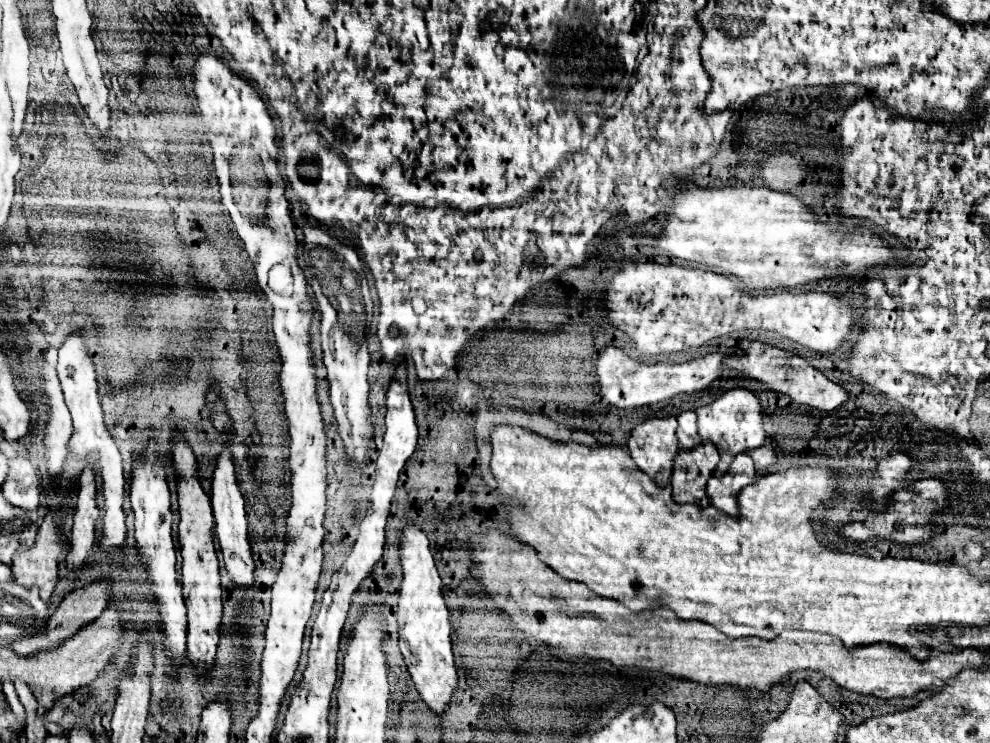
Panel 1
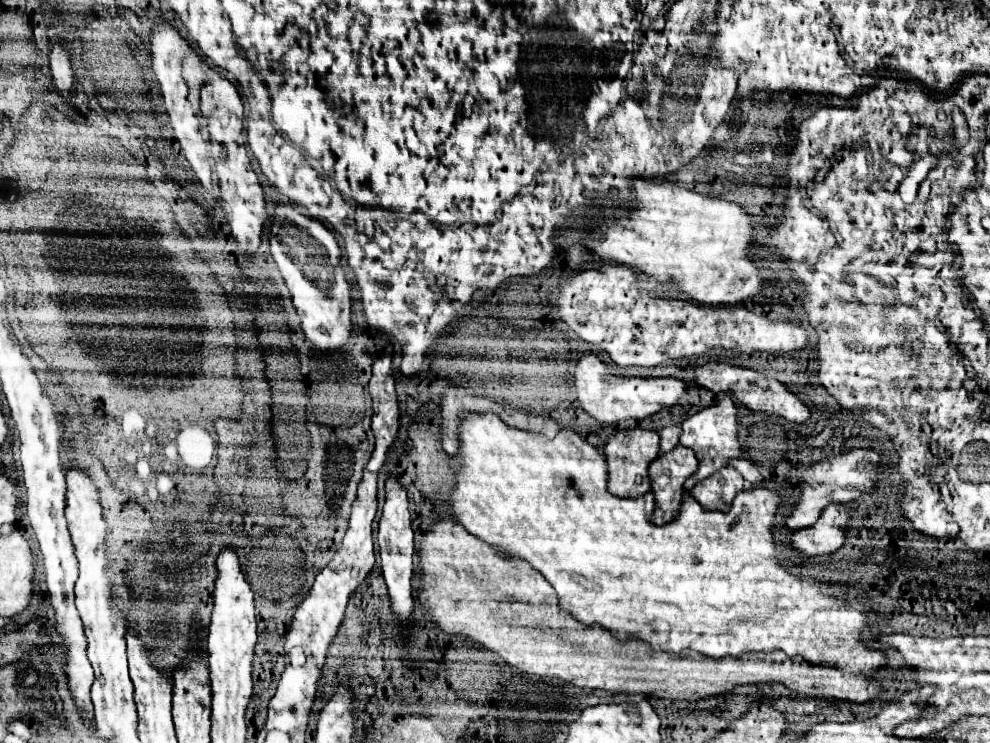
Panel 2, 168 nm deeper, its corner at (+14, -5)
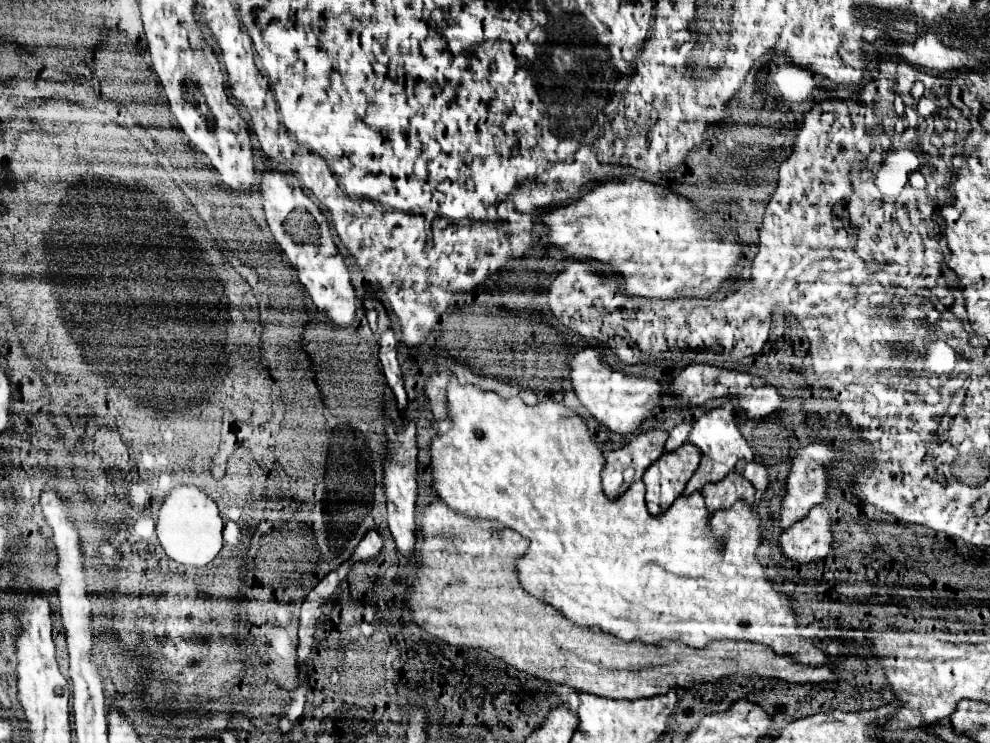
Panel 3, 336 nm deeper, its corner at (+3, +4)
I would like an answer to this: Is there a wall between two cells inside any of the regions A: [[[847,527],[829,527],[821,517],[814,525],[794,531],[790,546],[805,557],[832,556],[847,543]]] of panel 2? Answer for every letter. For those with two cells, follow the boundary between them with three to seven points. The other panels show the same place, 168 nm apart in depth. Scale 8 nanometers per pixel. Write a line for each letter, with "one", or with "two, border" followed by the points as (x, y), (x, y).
A: one

